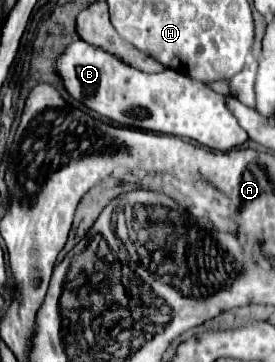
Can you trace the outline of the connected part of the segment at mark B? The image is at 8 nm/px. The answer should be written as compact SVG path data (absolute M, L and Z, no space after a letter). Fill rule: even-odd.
M83 40L73 42L55 64L67 92L83 102L87 108L107 116L119 124L139 130L173 134L199 142L199 146L213 150L231 150L249 140L247 132L239 126L237 118L227 106L223 94L213 92L209 86L189 80L177 70L163 70L159 74L145 74Z

